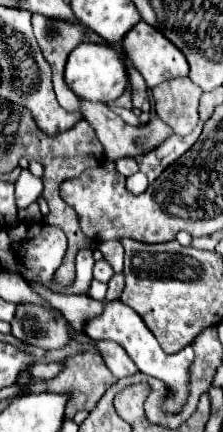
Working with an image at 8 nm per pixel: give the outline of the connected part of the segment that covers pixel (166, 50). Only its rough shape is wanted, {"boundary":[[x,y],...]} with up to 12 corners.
{"boundary":[[145,22],[125,34],[127,62],[149,88],[187,76],[181,50]]}

